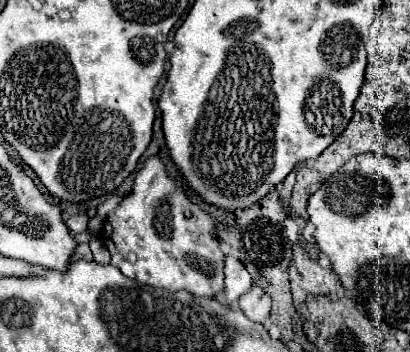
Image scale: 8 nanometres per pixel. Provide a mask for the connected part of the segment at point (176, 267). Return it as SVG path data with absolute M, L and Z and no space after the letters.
M150 156L142 170L138 170L132 192L106 216L102 226L102 242L112 254L112 264L120 272L140 284L150 284L166 290L188 290L196 296L216 296L224 290L224 254L216 240L216 220L188 196L188 190L176 182L168 172L160 156Z

